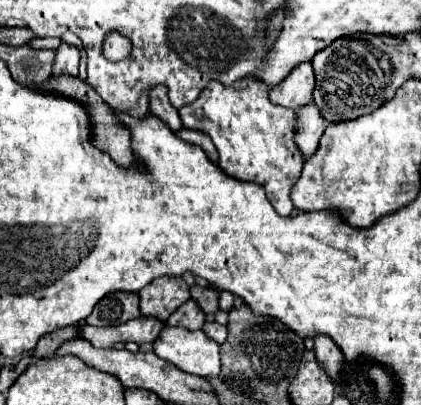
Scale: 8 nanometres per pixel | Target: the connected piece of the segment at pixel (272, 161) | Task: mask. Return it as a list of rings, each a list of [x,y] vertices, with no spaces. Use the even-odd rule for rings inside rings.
[[[252,76],[232,86],[212,82],[192,104],[180,108],[180,118],[184,128],[200,130],[212,138],[218,150],[218,166],[224,174],[264,186],[276,212],[280,216],[290,216],[294,210],[290,190],[300,178],[304,158],[292,140],[296,114],[290,108],[272,104],[268,100],[268,86]]]

